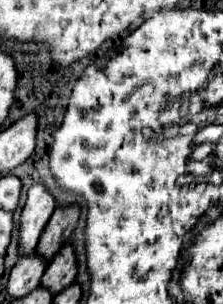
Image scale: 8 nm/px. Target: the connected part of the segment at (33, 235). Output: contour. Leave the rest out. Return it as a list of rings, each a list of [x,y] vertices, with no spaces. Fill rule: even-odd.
[[[37,182],[29,188],[25,208],[21,212],[21,242],[19,254],[31,254],[39,242],[39,236],[55,210],[55,198],[45,188],[45,184]]]

